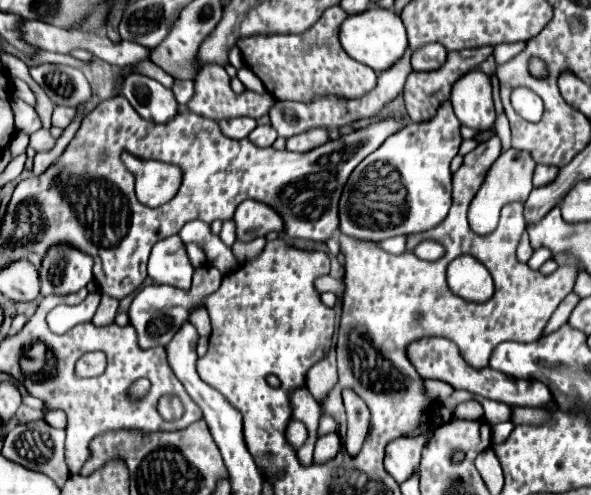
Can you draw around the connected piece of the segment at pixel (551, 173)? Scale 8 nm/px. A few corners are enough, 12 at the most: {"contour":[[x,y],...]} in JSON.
{"contour":[[536,166],[534,186],[550,184],[558,170],[556,166]]}

